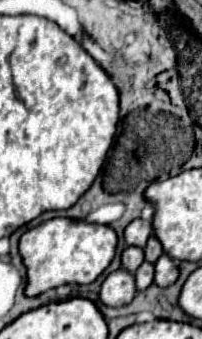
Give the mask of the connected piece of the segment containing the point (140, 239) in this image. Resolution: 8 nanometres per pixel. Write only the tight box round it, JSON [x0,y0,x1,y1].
[124,219,152,247]

